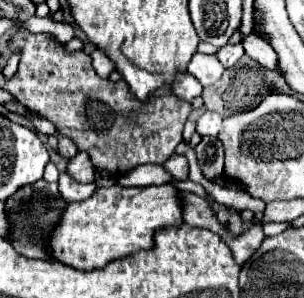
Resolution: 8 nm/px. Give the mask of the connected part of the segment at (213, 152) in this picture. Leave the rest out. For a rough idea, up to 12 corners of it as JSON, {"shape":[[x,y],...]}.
{"shape":[[203,137],[193,147],[205,179],[223,173],[223,145],[217,137]]}

